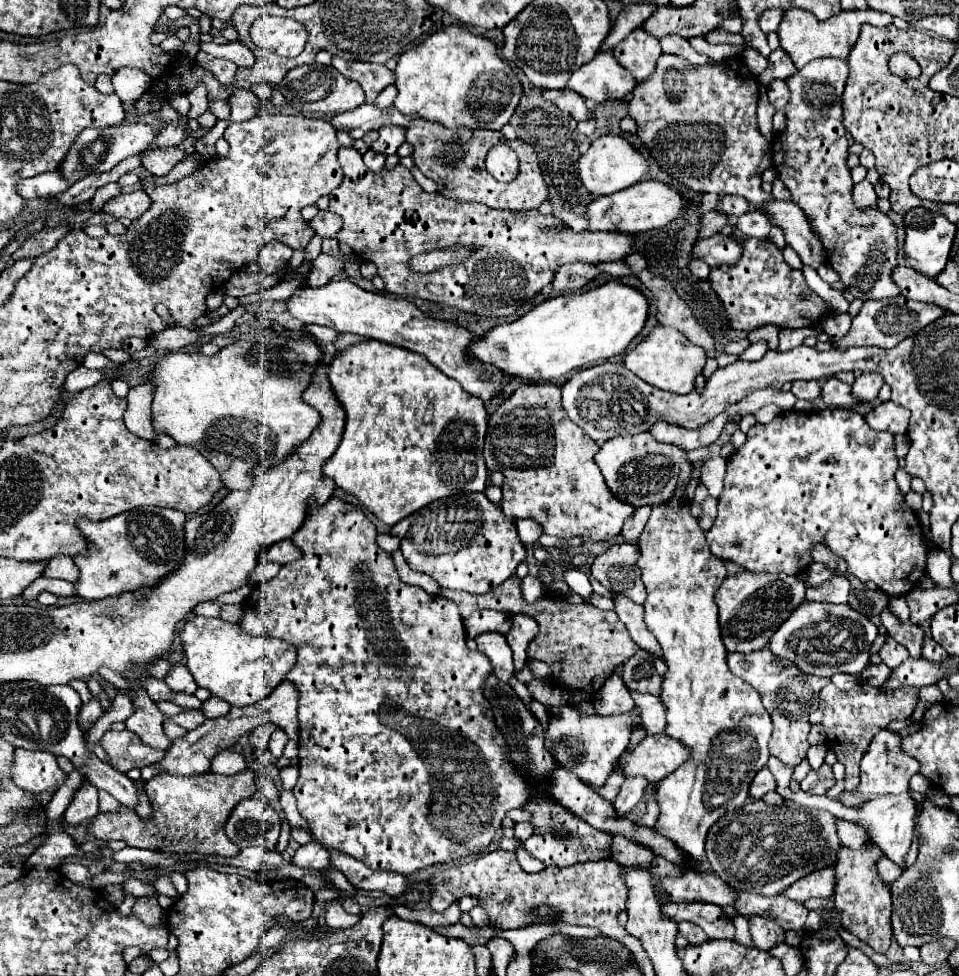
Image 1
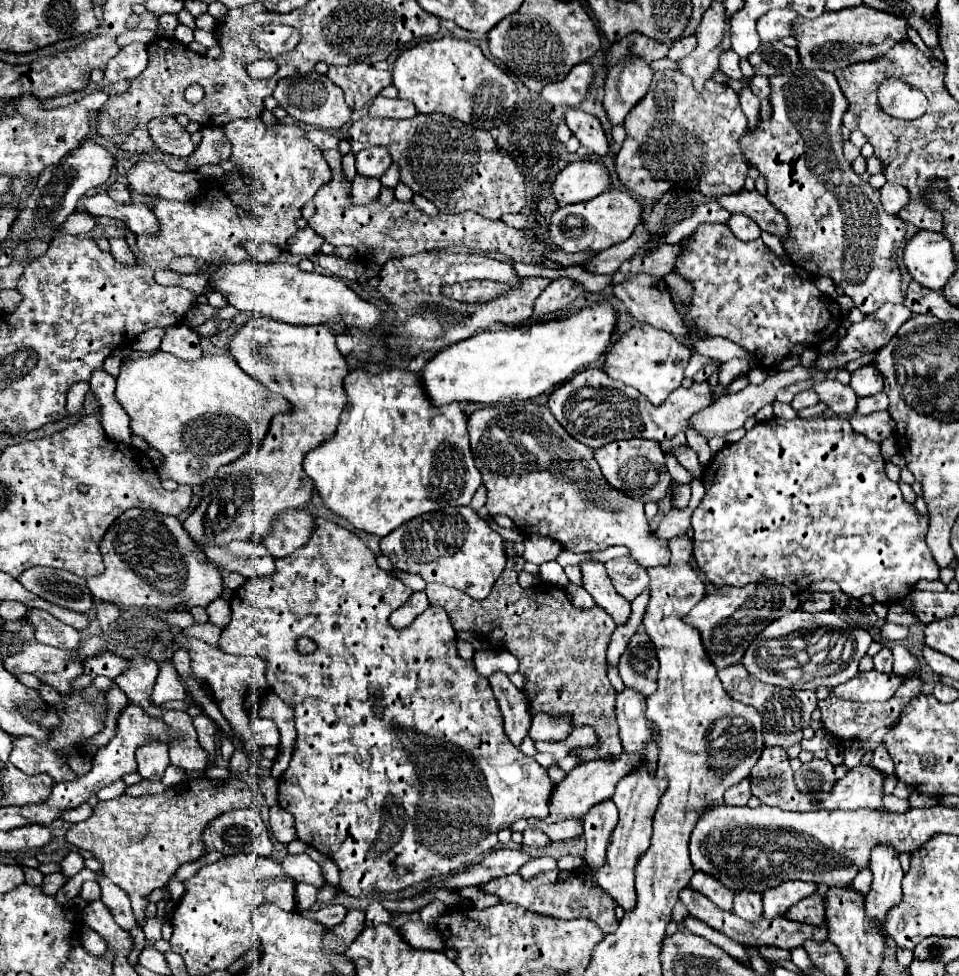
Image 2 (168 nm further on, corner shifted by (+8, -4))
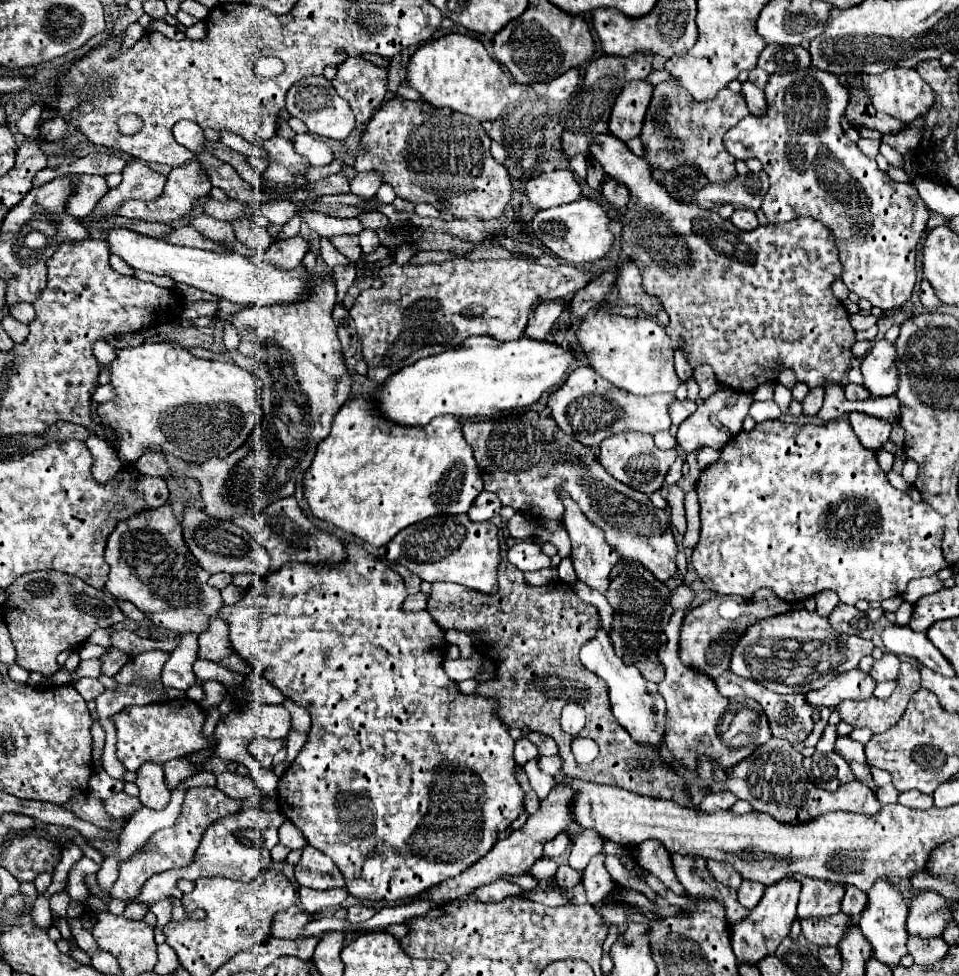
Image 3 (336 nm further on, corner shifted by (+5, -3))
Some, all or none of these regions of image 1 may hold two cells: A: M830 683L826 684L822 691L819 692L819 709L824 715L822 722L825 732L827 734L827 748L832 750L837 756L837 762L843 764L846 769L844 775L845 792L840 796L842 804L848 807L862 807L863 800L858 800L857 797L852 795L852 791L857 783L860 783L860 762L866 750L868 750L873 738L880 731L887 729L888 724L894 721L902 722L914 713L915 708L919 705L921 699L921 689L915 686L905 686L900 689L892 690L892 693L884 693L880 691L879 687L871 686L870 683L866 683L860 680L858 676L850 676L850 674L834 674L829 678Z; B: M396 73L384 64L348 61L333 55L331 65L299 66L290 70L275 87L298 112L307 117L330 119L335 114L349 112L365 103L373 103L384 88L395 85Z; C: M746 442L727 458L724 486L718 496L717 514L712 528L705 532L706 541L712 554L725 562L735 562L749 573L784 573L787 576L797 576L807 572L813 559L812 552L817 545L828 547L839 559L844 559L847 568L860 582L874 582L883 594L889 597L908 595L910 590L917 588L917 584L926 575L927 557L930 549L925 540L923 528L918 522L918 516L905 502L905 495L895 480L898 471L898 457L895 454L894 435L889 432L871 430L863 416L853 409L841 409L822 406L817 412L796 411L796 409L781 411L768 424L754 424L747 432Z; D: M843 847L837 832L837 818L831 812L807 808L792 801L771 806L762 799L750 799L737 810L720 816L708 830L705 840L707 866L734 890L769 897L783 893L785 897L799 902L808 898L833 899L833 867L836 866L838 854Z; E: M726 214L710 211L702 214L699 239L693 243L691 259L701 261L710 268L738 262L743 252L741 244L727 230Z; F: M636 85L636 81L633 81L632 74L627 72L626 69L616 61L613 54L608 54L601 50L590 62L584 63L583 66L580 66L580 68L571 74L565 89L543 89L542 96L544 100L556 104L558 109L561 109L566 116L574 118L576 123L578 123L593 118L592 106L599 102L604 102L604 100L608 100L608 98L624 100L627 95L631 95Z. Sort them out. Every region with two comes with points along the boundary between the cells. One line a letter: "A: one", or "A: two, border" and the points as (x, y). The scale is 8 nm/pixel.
A: two, border (860, 681), (847, 690), (838, 689), (830, 683)
B: two, border (330, 65), (359, 85), (363, 91), (365, 102)
C: one
D: two, border (832, 867), (823, 867), (803, 875), (782, 892)
E: two, border (726, 231), (720, 231), (699, 238)
F: two, border (565, 89), (577, 92), (592, 105)

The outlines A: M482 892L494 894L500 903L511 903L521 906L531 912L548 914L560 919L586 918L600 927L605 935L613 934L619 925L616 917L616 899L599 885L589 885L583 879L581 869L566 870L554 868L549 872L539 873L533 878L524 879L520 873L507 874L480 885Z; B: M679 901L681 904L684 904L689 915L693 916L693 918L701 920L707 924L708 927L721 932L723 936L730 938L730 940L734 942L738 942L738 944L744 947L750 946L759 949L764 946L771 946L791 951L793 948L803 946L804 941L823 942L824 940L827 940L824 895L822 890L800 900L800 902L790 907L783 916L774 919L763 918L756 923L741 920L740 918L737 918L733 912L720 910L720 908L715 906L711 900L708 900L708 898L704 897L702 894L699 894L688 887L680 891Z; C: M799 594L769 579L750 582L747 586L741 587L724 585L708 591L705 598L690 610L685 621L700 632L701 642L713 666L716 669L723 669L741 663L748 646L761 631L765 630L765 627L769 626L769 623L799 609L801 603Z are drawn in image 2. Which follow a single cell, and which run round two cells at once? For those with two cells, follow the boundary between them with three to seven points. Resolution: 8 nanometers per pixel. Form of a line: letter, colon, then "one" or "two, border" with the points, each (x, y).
A: one
B: two, border (781, 916), (791, 921), (824, 926)
C: one

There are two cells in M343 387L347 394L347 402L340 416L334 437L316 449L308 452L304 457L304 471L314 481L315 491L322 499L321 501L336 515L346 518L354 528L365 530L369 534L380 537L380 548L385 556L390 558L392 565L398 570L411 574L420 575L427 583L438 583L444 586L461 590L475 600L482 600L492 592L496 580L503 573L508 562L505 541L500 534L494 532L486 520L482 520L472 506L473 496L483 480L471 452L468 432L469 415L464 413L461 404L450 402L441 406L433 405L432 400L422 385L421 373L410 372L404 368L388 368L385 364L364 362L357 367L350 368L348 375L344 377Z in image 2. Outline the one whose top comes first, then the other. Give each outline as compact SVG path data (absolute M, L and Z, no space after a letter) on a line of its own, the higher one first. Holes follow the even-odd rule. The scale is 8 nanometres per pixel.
M365 361L357 367L350 368L348 375L344 377L343 387L347 394L347 402L340 416L334 437L308 452L303 463L304 471L314 481L315 491L318 492L317 494L326 507L336 515L346 518L354 528L365 530L366 533L379 536L382 539L382 537L390 534L392 530L405 524L408 520L416 518L416 516L435 510L472 505L474 493L479 486L483 485L483 480L478 468L475 466L471 452L468 432L469 415L464 413L460 403L453 401L441 406L433 405L422 385L421 373L410 372L410 370L404 368L388 368L388 366L381 363L372 364Z
M472 505L435 510L416 516L382 537L379 542L381 554L388 556L392 565L398 570L420 575L427 583L443 584L461 590L475 600L482 600L490 595L492 587L503 573L509 559L502 536L494 532L487 521L478 516L476 508Z

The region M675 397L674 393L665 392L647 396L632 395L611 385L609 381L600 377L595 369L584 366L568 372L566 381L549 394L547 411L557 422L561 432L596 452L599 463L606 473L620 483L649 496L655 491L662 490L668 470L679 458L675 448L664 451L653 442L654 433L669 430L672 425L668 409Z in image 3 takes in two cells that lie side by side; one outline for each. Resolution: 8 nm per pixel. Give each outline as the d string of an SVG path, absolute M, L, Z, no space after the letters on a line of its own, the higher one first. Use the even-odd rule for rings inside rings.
M584 366L568 372L566 381L549 394L547 411L561 432L596 452L602 441L615 433L632 431L653 435L669 430L672 422L668 409L675 397L674 393L665 392L647 396L632 395L611 385L595 369Z
M642 432L615 433L599 445L596 451L599 463L611 477L636 491L649 496L655 491L662 490L668 470L679 457L675 448L664 451L656 447L653 437L654 435Z

